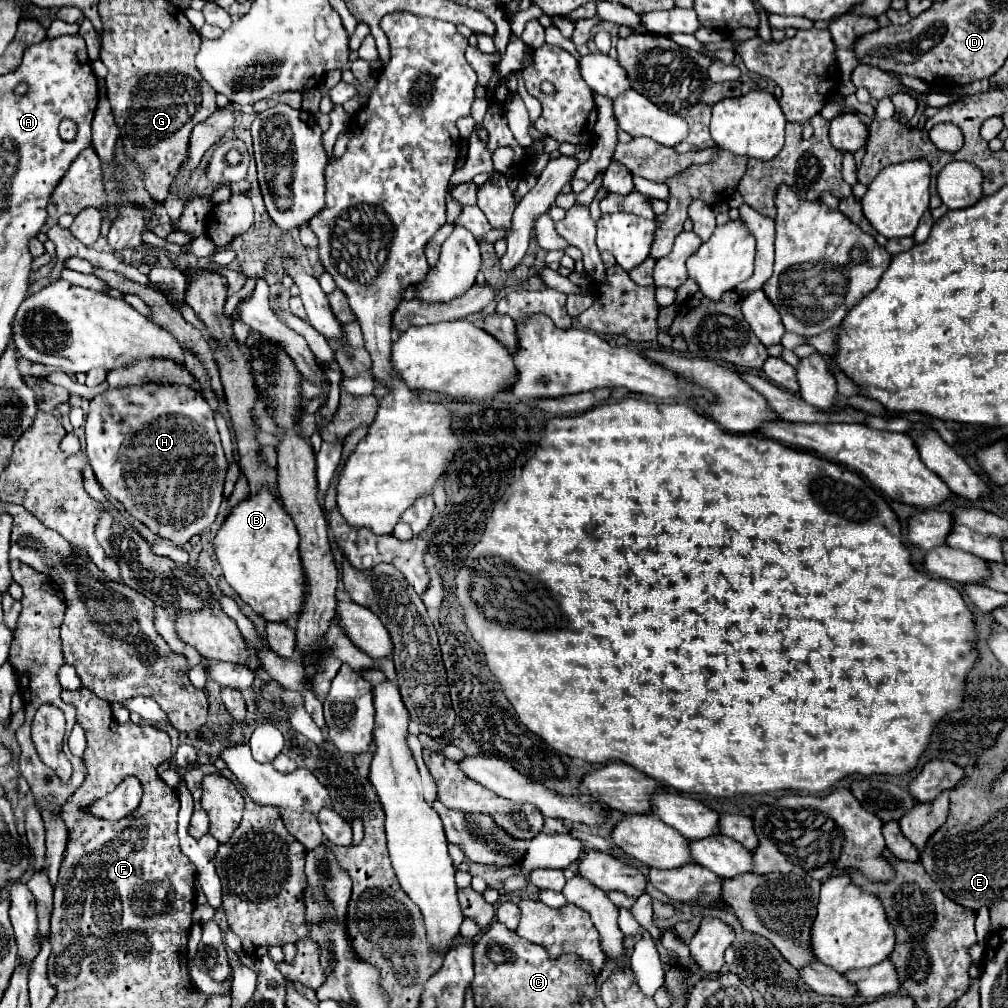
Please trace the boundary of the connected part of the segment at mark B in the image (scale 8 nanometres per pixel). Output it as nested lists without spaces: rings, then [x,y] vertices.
[[[267,488],[243,498],[223,520],[215,538],[215,556],[229,586],[259,616],[287,622],[299,614],[305,594],[305,576],[299,560],[299,534],[281,500]]]

